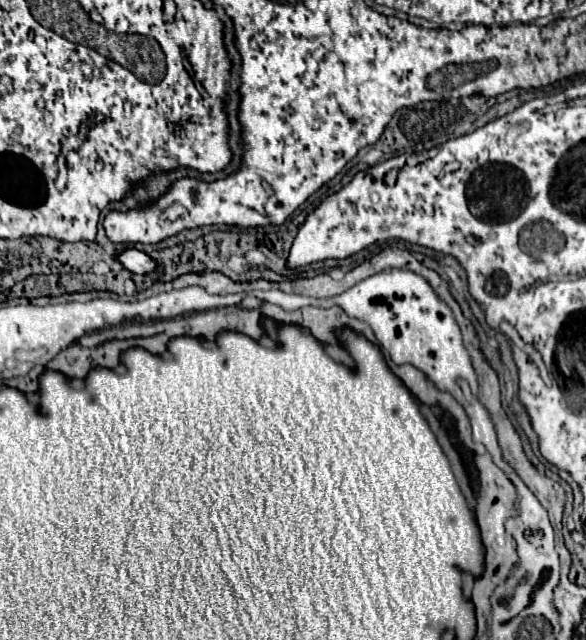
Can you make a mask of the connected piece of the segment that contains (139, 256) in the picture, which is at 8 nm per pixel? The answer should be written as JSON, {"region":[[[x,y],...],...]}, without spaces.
{"region":[[[126,249],[126,251],[122,251],[122,253],[118,255],[118,261],[120,261],[128,271],[132,271],[132,273],[142,273],[142,275],[144,275],[144,273],[152,273],[154,267],[156,267],[156,261],[154,261],[150,255],[138,251],[138,249]]]}

